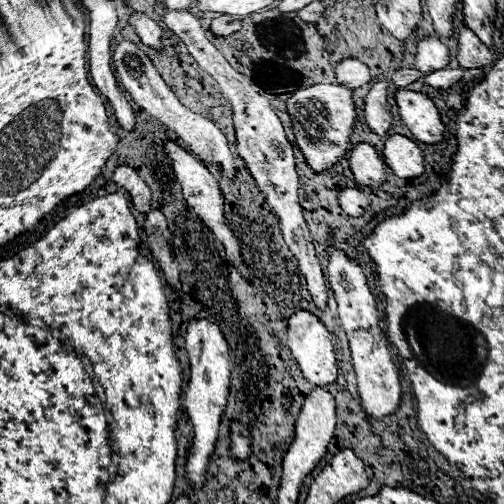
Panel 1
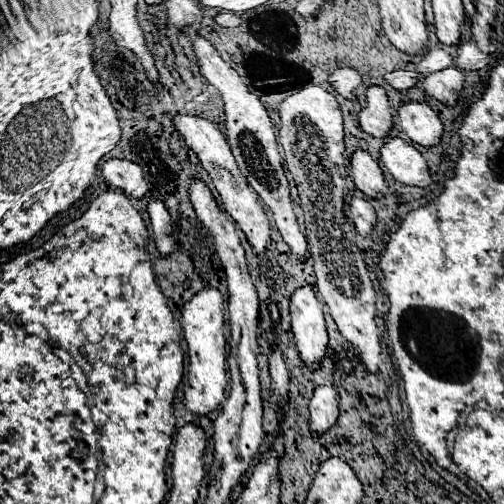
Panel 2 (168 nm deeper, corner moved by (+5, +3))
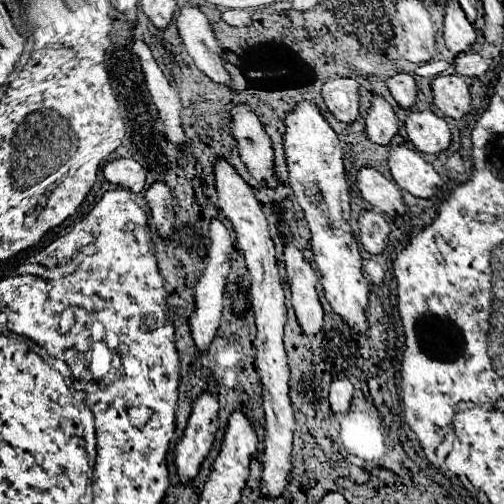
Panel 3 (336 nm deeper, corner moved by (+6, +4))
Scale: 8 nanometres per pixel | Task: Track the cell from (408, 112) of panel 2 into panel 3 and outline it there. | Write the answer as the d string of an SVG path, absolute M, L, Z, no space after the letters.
M411 112L405 130L413 146L423 154L439 154L451 146L451 130L435 112Z

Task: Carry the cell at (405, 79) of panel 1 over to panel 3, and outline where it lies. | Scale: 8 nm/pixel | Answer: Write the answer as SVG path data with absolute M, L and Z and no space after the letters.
M395 74L395 76L387 78L387 88L401 108L409 110L415 104L417 86L415 86L415 78L411 74Z

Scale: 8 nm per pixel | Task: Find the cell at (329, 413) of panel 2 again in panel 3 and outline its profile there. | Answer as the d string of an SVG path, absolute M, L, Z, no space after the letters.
M337 378L329 388L329 404L333 412L347 412L353 400L353 384L347 378Z

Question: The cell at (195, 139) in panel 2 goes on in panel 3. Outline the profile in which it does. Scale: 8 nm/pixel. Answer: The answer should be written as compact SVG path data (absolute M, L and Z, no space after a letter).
M219 160L215 166L215 186L219 194L219 208L223 216L233 224L237 248L245 256L251 274L251 308L257 322L257 368L263 380L263 402L265 402L265 456L263 456L263 484L261 494L277 498L287 486L291 468L291 440L293 440L293 408L289 402L289 366L283 348L283 326L285 326L285 296L281 278L277 272L277 258L273 240L269 234L267 218L253 194L253 188L235 172L231 164Z

